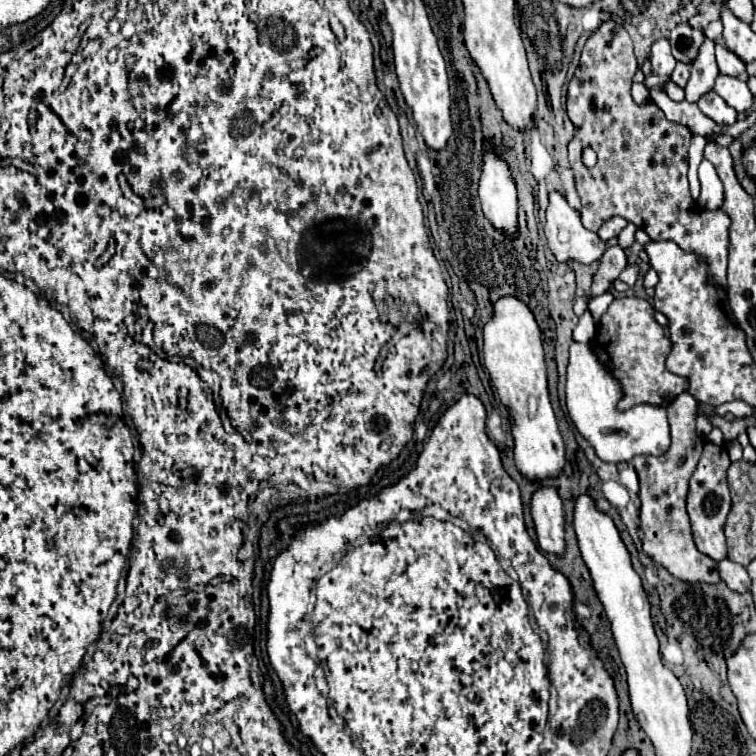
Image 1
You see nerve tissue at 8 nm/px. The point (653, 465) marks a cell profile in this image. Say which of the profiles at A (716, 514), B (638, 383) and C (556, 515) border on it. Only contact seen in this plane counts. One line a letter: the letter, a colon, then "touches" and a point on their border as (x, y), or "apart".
A: touches (688, 513)
B: touches (676, 397)
C: apart

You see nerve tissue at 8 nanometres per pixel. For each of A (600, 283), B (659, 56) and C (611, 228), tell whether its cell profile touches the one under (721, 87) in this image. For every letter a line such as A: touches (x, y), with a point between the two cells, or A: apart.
A: apart
B: apart
C: apart

